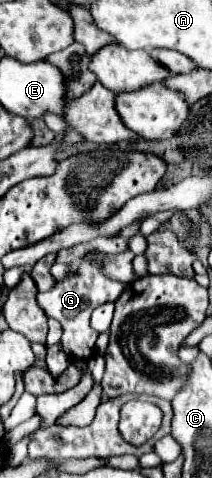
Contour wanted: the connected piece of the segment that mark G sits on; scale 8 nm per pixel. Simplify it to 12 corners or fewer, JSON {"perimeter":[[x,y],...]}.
{"perimeter":[[89,252],[77,276],[57,280],[37,302],[63,326],[73,358],[93,356],[89,316],[99,296],[119,292],[103,274],[101,252]]}

